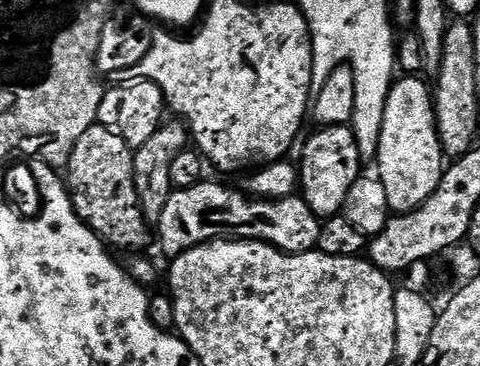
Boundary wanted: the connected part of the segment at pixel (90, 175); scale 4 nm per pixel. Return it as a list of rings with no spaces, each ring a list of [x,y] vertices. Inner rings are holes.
[[[96,124],[76,140],[68,173],[70,198],[74,201],[74,211],[83,222],[115,251],[145,251],[142,249],[152,242],[152,226],[138,206],[132,147],[110,127]]]

